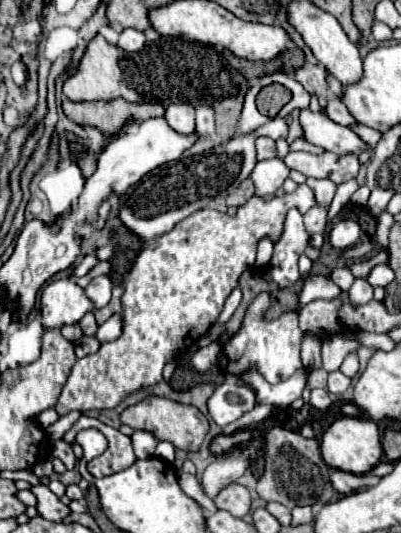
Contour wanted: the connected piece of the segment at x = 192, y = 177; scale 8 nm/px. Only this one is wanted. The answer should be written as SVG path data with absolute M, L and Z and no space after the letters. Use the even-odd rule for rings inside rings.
M256 131L248 135L234 135L228 143L218 145L202 155L180 159L170 167L164 165L148 173L122 203L118 215L126 229L130 229L142 243L152 241L154 237L170 231L174 223L192 215L198 209L204 209L212 199L228 197L240 187L244 179L250 177L256 167Z

